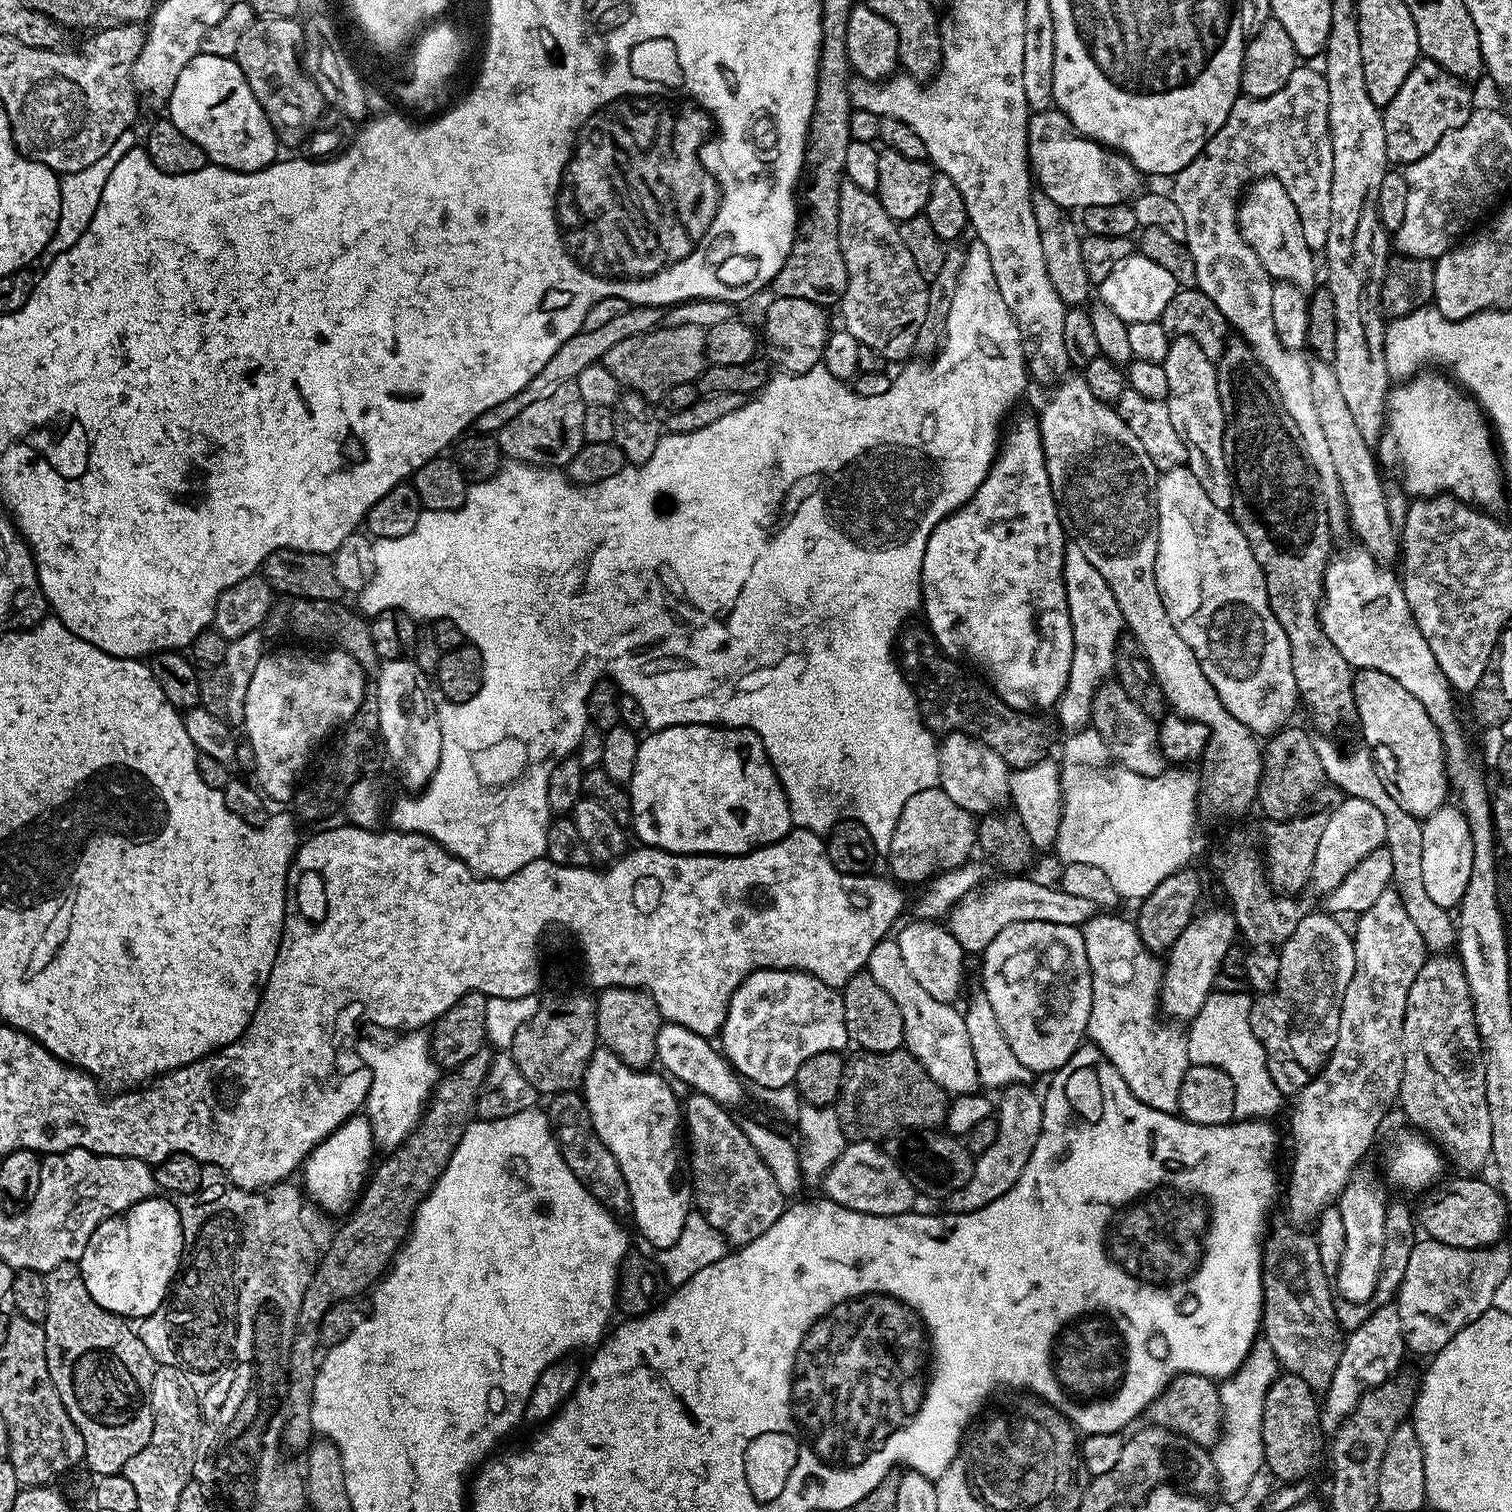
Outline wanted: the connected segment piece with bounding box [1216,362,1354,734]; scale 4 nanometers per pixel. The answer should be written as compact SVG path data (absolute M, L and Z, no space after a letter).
M1216 364L1217 388L1221 396L1222 410L1225 412L1225 456L1231 467L1234 491L1230 515L1236 521L1246 542L1250 542L1250 550L1258 562L1264 575L1266 590L1270 598L1270 608L1274 616L1286 630L1286 638L1290 642L1290 654L1294 666L1294 682L1296 691L1302 702L1308 706L1321 733L1332 734L1332 731L1344 720L1344 715L1353 711L1352 678L1354 669L1342 658L1326 638L1320 625L1318 609L1324 595L1324 571L1333 555L1332 528L1328 525L1328 512L1324 509L1326 497L1320 486L1320 479L1306 454L1306 446L1302 442L1302 434L1298 434L1298 426L1286 414L1286 406L1282 406L1282 398L1278 394L1278 386L1274 386L1274 378L1262 365L1249 364Z

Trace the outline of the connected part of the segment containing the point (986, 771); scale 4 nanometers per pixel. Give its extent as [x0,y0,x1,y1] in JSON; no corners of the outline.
[938,732,1010,814]

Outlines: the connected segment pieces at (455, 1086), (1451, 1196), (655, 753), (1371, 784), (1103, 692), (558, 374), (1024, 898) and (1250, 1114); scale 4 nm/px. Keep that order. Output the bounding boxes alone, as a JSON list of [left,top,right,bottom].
[[282,1047,493,1452],[1418,1174,1510,1248],[627,724,794,856],[1316,738,1456,954],[1091,678,1166,776],[475,304,664,434],[946,874,1098,953],[1186,990,1286,1121]]

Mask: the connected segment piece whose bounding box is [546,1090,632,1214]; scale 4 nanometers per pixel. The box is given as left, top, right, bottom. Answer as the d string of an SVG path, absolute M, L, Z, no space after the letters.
M579 1091L557 1092L551 1097L552 1105L546 1108L548 1119L552 1121L552 1131L557 1144L560 1145L560 1153L570 1166L574 1178L594 1194L594 1198L603 1208L613 1214L627 1213L632 1207L630 1190L626 1186L626 1178L622 1178L622 1170L618 1166L618 1158L610 1154L610 1150L598 1138L598 1134L592 1130L592 1119L588 1113L588 1107L583 1095Z

